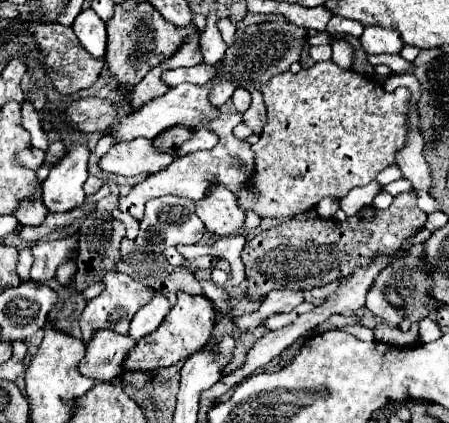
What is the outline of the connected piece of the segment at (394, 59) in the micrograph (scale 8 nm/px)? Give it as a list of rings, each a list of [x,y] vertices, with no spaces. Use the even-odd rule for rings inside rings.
[[[400,54],[368,55],[368,61],[373,66],[384,64],[390,67],[393,73],[407,72],[412,66],[412,63],[403,59]]]

